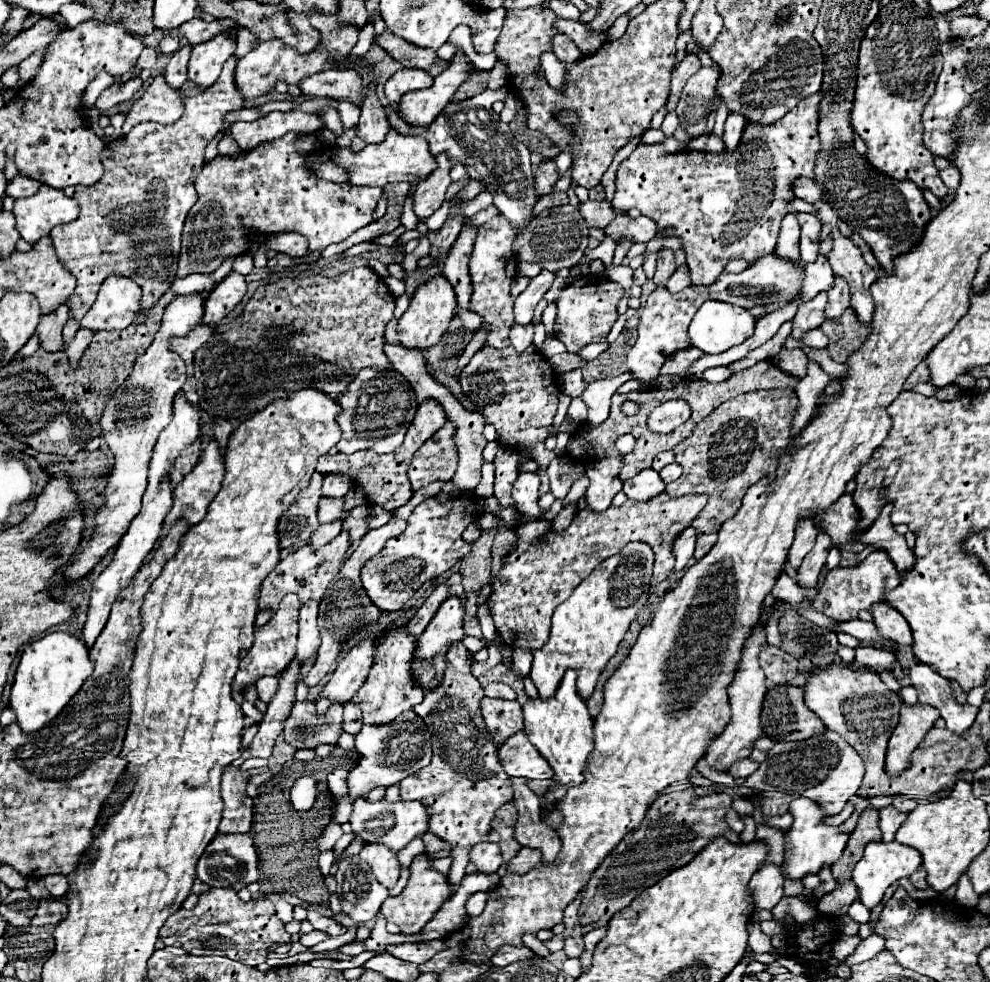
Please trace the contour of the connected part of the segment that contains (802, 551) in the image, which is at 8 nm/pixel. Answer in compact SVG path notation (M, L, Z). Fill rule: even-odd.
M813 520L799 522L799 530L795 534L795 542L793 542L791 550L789 550L789 560L787 560L793 568L799 568L803 558L805 558L805 554L813 548L815 534L817 534L817 526L815 526Z

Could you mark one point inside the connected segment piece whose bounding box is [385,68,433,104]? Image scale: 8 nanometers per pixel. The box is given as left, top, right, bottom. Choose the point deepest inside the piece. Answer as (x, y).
(404, 80)

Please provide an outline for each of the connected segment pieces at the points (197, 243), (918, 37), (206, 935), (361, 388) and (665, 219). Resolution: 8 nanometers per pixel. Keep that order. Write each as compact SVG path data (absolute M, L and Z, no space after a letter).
M289 132L273 142L259 144L257 148L247 152L243 158L217 156L203 166L201 174L195 180L199 200L193 206L193 210L187 214L185 228L183 228L183 242L181 242L179 268L177 268L179 278L193 272L211 272L217 268L217 262L221 262L223 258L243 254L249 246L247 230L261 236L275 234L275 232L299 232L309 240L311 252L315 252L315 250L327 248L333 242L343 242L355 230L373 222L373 214L383 190L369 188L369 186L351 186L349 182L333 184L333 182L315 178L307 170L309 160L305 160L305 156L297 154L295 150L295 136L297 136L295 132Z
M889 2L881 6L875 22L865 32L859 50L857 64L857 90L851 112L853 130L867 142L867 160L871 166L883 170L891 178L911 180L919 188L929 188L937 198L945 198L947 186L939 178L939 170L933 164L933 154L923 144L923 128L921 128L921 112L927 104L927 98L933 94L935 78L939 76L943 62L939 54L939 34L935 28L933 16L919 8L915 2Z
M211 888L199 894L191 910L179 908L171 914L159 930L159 940L165 946L179 946L193 956L227 956L241 964L257 966L267 960L267 948L273 942L289 942L291 936L285 932L269 898L243 902L233 888Z
M361 370L353 378L349 390L343 392L337 402L343 406L343 414L339 414L343 436L336 448L345 454L357 450L375 450L377 454L393 452L403 442L407 426L411 424L417 410L417 400L411 384L401 374L395 374L395 370Z
M821 94L803 98L789 114L769 126L751 126L747 124L743 138L733 152L709 154L709 152L663 152L661 144L655 146L637 146L633 154L621 162L617 174L617 190L613 206L627 212L637 208L641 214L647 212L649 218L657 222L659 228L673 226L675 236L683 240L683 250L687 254L687 266L691 270L693 284L709 284L723 272L725 264L733 258L743 258L755 262L755 258L773 252L779 224L783 214L789 212L787 204L793 198L791 184L799 176L813 178L815 154L821 150L817 138L817 106Z

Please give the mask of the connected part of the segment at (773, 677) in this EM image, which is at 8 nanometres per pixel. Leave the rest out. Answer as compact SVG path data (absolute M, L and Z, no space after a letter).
M771 644L763 646L763 650L759 652L759 664L761 664L767 680L773 684L787 684L799 672L797 658L789 656L787 652L783 652L781 648L775 648Z

